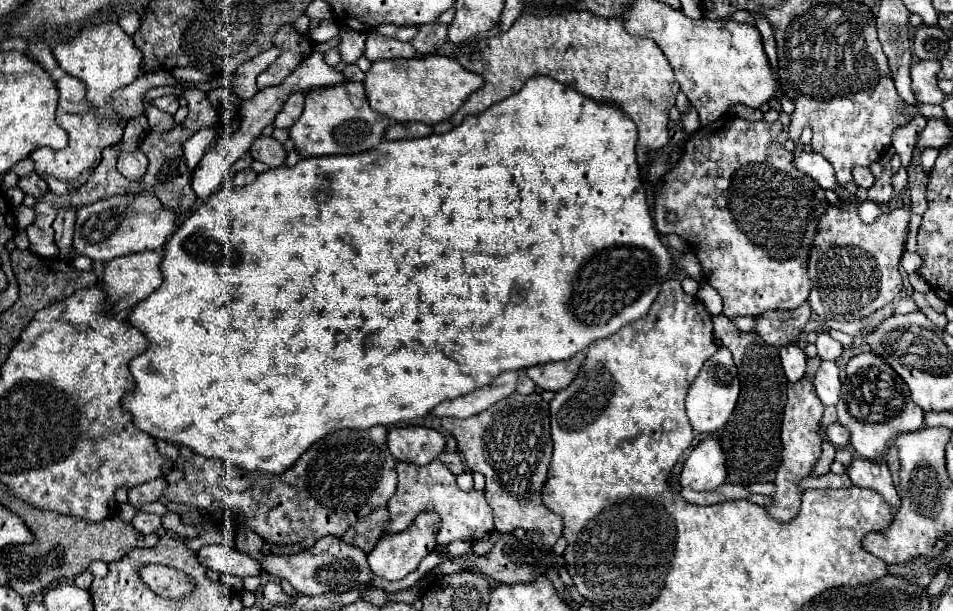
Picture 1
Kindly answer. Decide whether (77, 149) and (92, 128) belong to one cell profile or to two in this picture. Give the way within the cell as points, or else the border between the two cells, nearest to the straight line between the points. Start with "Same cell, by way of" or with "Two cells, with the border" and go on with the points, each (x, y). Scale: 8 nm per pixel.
Same cell, by way of (84, 137)

